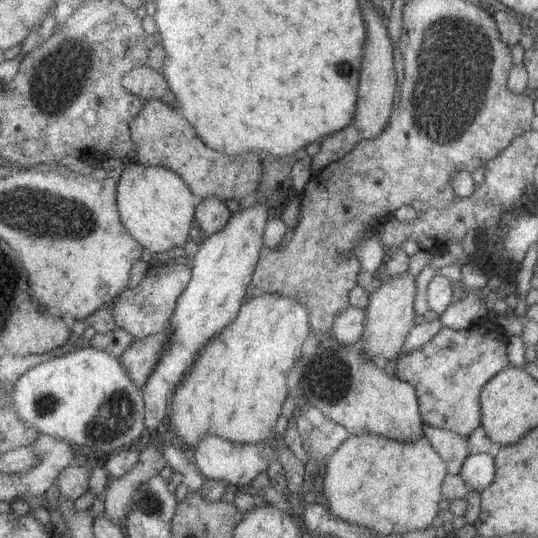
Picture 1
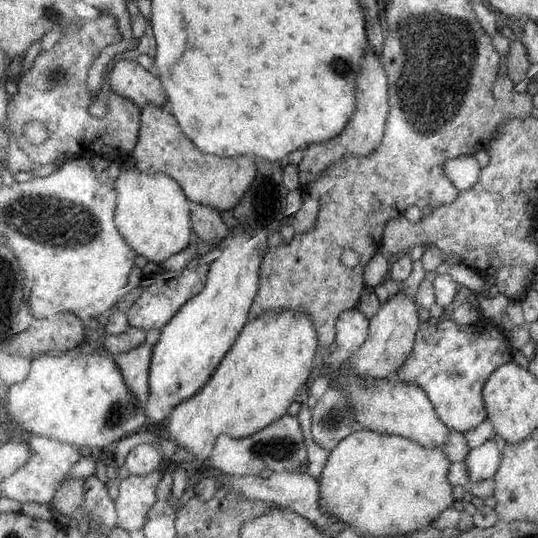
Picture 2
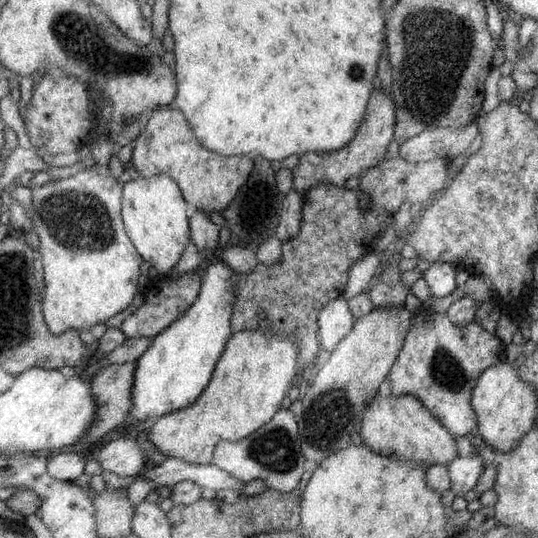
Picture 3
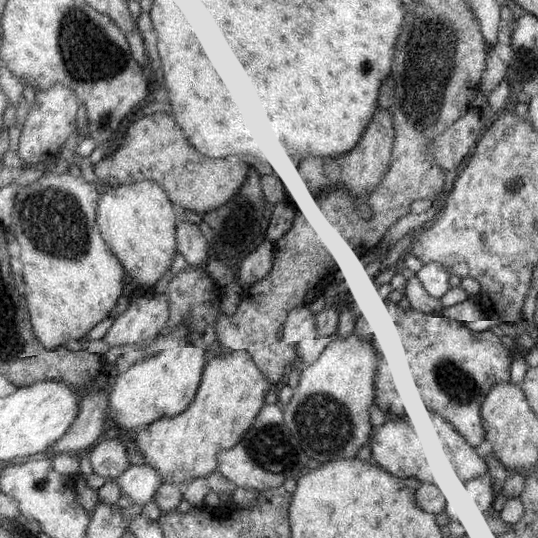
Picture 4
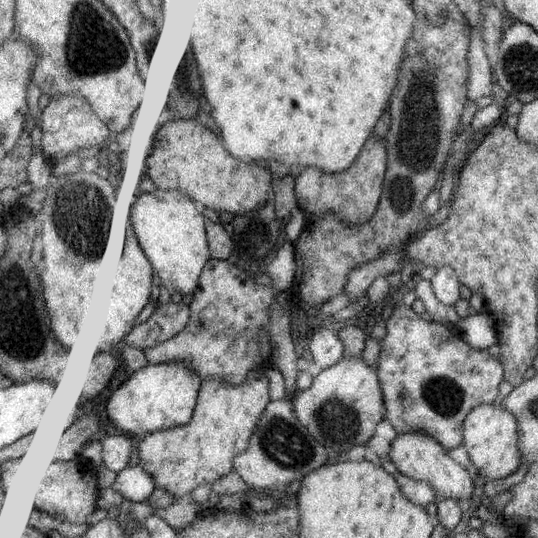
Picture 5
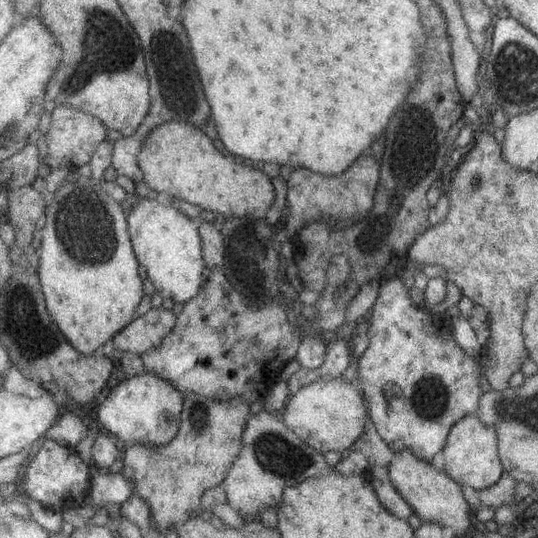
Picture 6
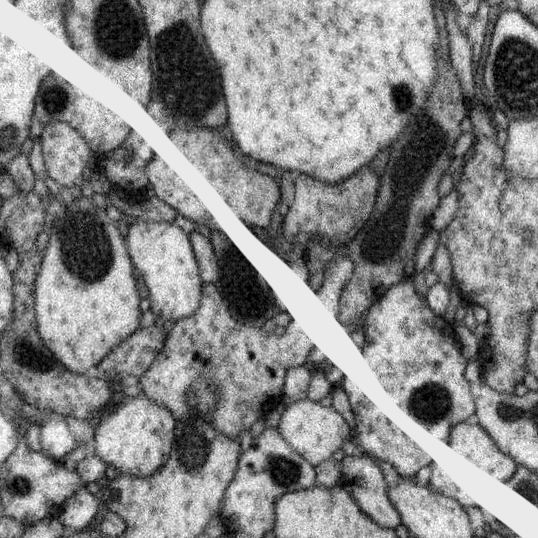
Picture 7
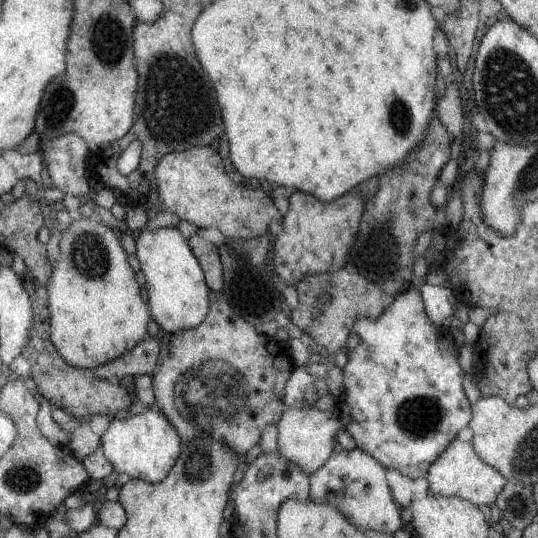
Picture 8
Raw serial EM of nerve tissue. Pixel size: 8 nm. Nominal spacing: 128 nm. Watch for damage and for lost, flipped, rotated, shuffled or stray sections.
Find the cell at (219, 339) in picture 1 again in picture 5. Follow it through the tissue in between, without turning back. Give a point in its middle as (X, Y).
(220, 426)

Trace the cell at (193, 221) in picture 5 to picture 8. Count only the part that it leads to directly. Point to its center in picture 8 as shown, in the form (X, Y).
(178, 297)

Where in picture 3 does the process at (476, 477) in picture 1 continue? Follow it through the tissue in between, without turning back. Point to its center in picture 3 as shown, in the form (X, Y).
(465, 472)

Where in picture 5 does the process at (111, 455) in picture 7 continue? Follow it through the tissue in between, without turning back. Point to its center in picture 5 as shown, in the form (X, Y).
(156, 397)

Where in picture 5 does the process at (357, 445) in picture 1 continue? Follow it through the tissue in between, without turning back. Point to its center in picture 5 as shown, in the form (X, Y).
(352, 512)

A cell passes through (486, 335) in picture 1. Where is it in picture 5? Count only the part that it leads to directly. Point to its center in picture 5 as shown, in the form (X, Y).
(431, 381)

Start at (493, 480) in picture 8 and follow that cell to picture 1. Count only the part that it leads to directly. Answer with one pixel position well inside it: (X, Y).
(511, 405)

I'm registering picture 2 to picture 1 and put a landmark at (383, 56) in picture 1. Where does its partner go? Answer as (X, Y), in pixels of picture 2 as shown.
(372, 52)

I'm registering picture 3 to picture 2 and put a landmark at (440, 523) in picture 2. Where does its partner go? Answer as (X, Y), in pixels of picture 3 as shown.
(432, 528)

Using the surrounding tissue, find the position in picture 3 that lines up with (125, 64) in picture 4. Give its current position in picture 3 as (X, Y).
(140, 64)

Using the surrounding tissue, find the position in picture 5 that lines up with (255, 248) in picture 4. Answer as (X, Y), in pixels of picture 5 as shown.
(277, 250)

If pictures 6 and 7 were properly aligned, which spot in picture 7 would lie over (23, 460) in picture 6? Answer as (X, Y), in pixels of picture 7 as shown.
(10, 472)

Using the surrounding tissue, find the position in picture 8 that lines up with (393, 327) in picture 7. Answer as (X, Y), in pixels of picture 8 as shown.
(387, 334)

